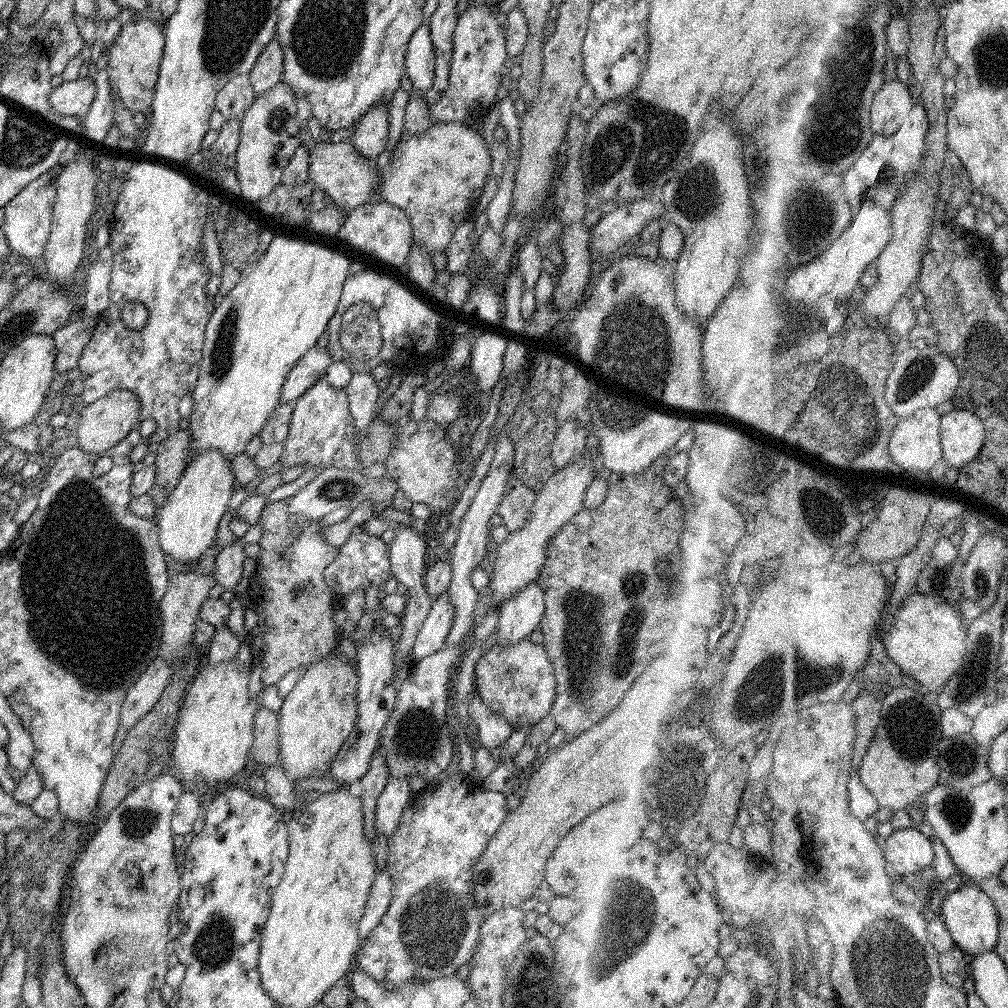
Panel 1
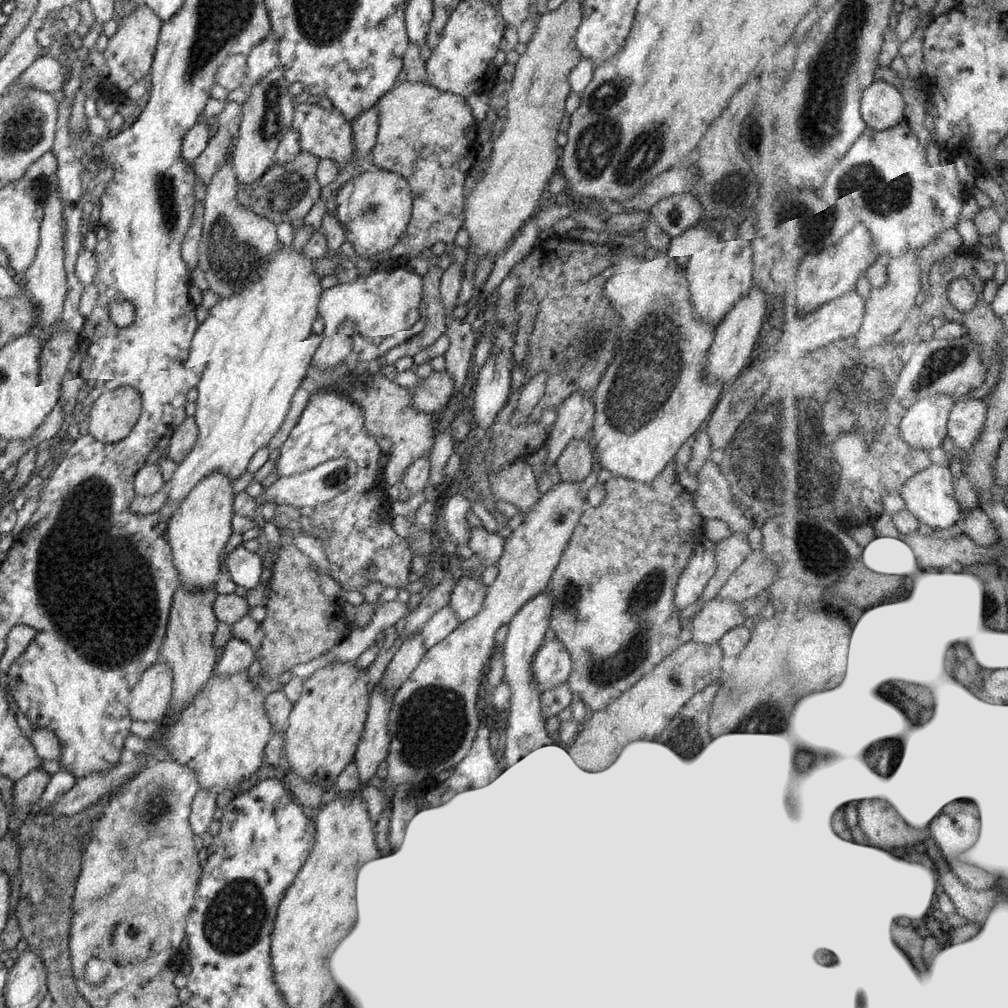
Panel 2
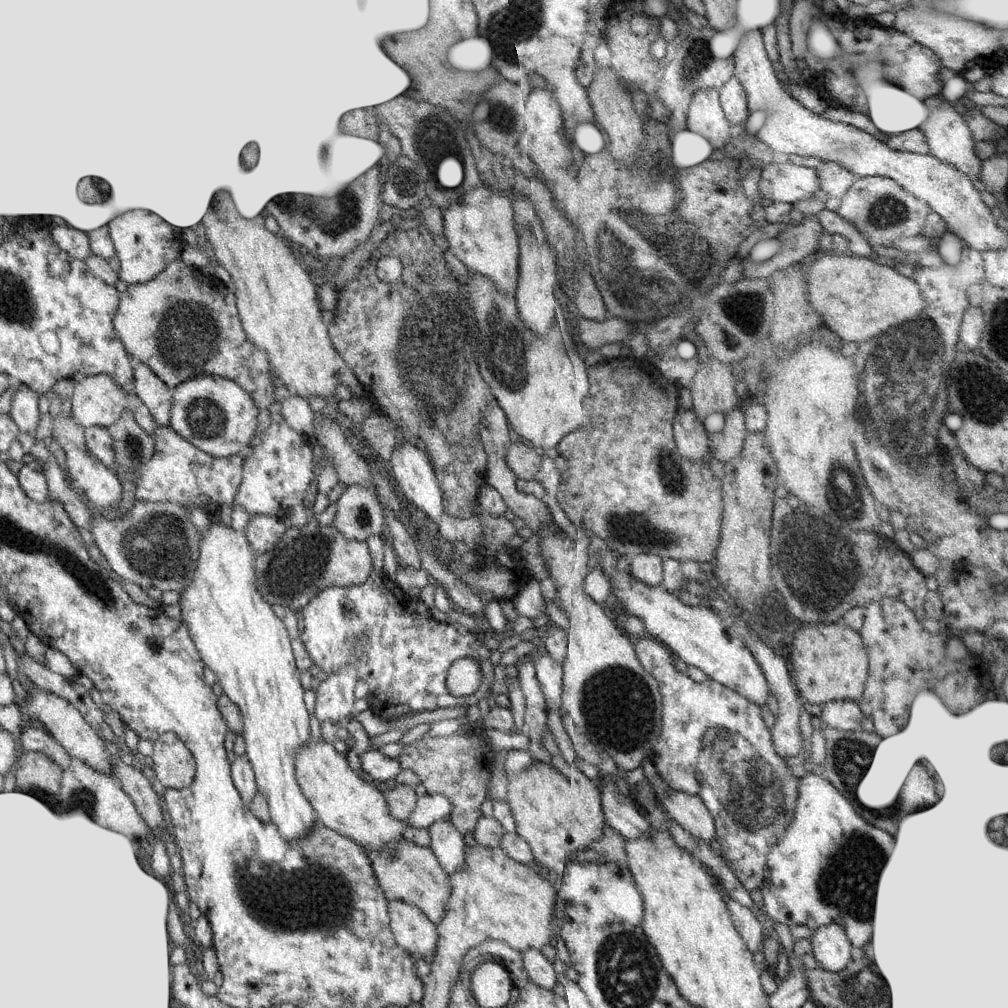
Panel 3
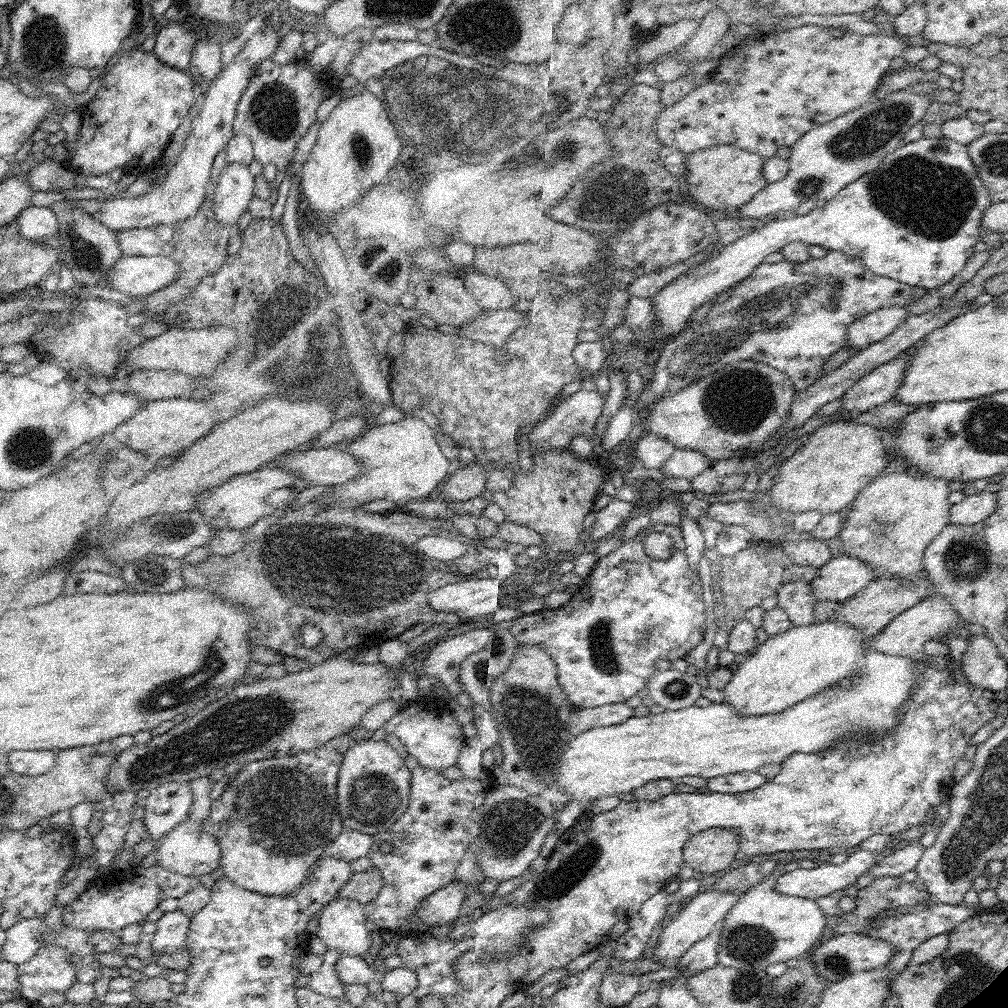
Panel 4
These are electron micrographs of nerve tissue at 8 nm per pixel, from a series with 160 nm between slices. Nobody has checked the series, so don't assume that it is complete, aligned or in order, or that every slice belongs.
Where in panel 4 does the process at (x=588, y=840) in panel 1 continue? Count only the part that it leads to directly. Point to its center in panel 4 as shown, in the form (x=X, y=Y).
(x=720, y=179)

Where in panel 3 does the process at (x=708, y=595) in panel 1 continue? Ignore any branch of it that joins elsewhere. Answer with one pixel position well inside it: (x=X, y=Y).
(x=726, y=441)

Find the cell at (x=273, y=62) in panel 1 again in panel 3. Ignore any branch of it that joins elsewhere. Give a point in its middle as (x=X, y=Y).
(x=25, y=410)

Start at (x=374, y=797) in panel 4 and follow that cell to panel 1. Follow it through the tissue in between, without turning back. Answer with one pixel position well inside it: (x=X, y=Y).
(x=375, y=241)

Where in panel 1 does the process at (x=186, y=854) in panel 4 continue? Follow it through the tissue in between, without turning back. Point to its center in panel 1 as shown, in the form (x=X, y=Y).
(x=479, y=54)

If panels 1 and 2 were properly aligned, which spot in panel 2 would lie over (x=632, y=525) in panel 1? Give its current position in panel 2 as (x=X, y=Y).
(x=645, y=519)

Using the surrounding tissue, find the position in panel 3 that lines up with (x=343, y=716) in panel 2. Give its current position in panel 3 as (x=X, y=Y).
(x=550, y=788)

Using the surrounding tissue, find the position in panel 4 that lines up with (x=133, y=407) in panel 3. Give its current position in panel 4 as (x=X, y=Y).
(x=347, y=873)

